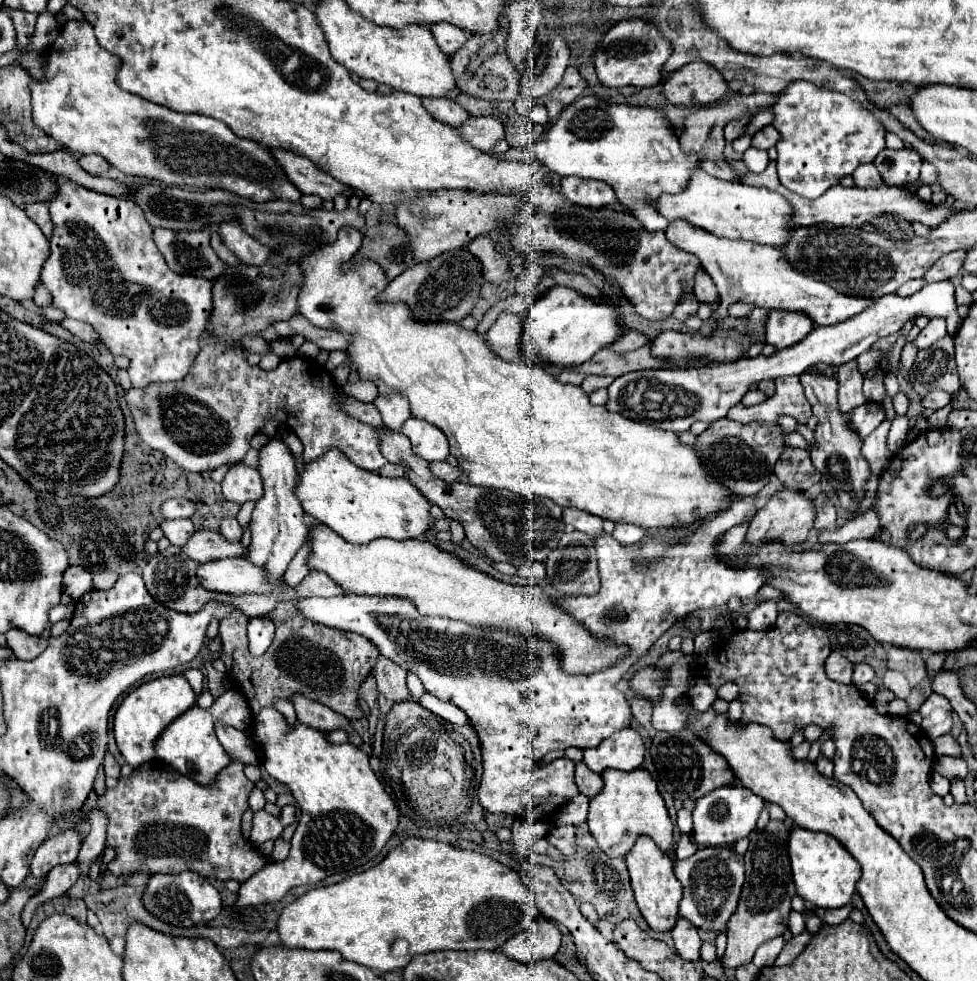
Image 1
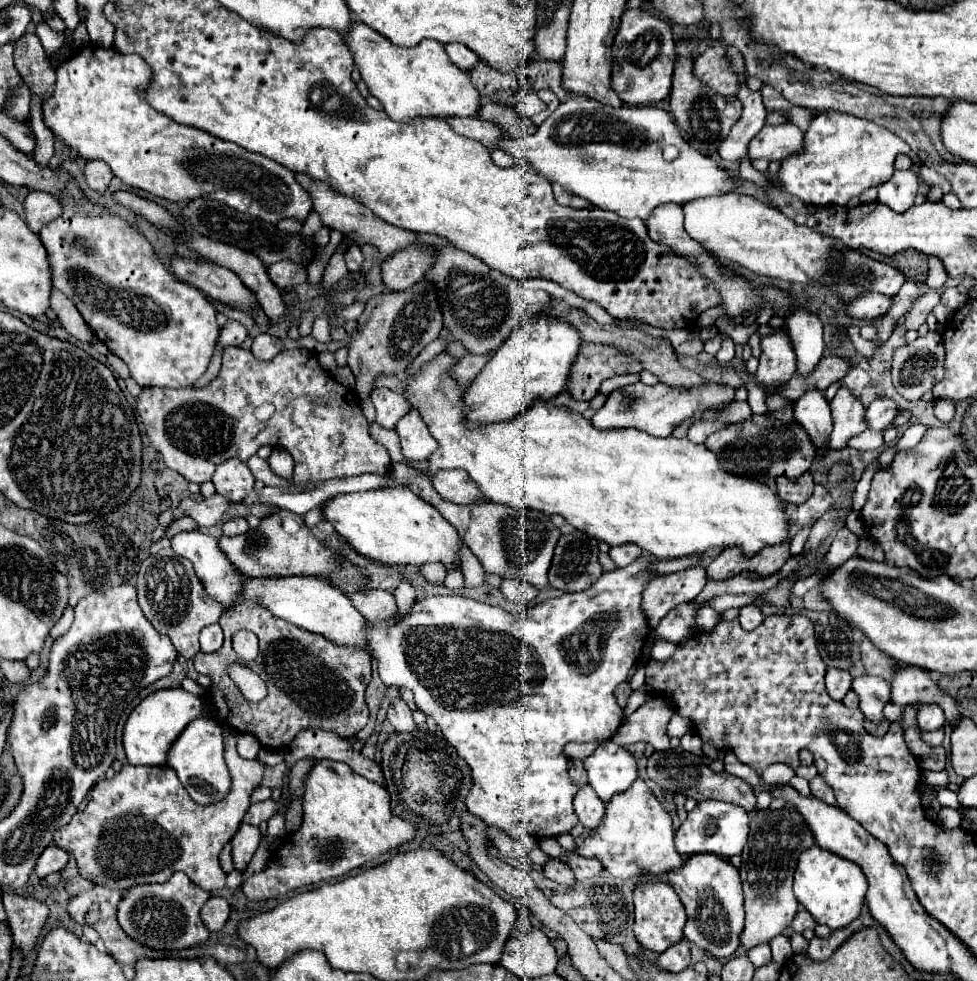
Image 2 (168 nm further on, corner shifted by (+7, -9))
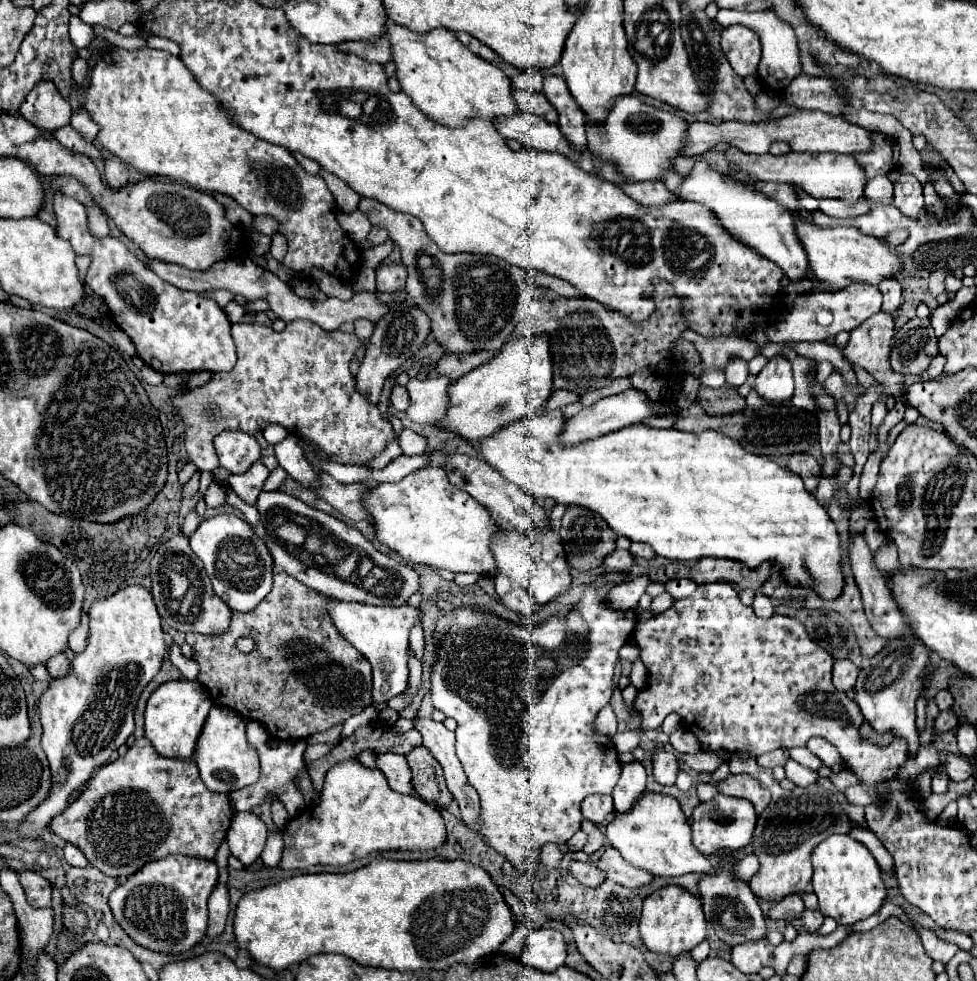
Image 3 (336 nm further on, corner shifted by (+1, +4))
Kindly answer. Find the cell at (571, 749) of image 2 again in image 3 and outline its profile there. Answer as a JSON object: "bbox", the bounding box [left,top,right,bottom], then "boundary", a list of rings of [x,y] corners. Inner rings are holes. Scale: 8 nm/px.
{"bbox":[595,705,617,737],"boundary":[[[611,705],[603,707],[595,719],[595,733],[599,735],[605,735],[605,737],[613,737],[617,733],[617,717],[611,709]]]}

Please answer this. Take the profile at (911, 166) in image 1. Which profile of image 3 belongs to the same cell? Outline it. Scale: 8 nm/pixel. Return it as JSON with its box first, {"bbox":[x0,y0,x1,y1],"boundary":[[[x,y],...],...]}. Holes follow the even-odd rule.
{"bbox":[893,171,925,217],"boundary":[[[899,171],[899,179],[893,183],[893,205],[909,217],[917,217],[917,213],[925,207],[923,187],[915,175]]]}

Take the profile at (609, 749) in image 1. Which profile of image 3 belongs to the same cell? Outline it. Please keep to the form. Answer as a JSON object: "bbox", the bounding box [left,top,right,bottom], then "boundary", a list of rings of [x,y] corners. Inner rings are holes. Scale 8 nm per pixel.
{"bbox":[611,761,647,811],"boundary":[[[621,761],[619,765],[621,765],[621,775],[611,795],[615,801],[615,809],[625,811],[645,791],[647,775],[645,775],[645,767],[639,761],[631,761],[631,763]]]}

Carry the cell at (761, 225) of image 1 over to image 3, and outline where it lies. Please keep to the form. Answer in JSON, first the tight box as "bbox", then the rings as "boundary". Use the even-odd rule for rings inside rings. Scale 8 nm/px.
{"bbox":[793,213,901,289],"boundary":[[[793,213],[793,223],[795,233],[807,253],[811,273],[827,287],[843,289],[857,281],[877,285],[881,279],[897,275],[901,271],[899,257],[893,255],[881,239],[865,235],[857,227],[819,227],[815,223],[805,221],[805,217],[799,213]]]}

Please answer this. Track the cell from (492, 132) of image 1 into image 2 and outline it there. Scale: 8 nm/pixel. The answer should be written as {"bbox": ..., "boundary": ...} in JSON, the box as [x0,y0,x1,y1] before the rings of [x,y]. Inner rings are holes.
{"bbox":[501,96,737,220],"boundary":[[[571,96],[567,102],[561,102],[559,108],[539,126],[533,136],[521,140],[503,140],[501,150],[513,154],[525,164],[535,166],[539,176],[549,182],[559,182],[569,192],[589,200],[601,210],[617,212],[623,218],[641,218],[647,220],[653,208],[665,202],[685,204],[699,196],[727,194],[735,190],[737,176],[721,168],[711,156],[699,154],[685,138],[677,124],[665,110],[653,106],[621,106],[611,108],[589,100],[585,96]]]}

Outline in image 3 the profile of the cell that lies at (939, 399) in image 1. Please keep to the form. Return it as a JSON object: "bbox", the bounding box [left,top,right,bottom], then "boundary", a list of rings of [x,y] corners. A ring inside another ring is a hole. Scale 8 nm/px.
{"bbox":[879,401,905,441],"boundary":[[[897,401],[895,407],[887,413],[887,417],[885,417],[885,421],[883,421],[881,429],[879,429],[879,439],[881,439],[881,441],[885,441],[887,431],[889,431],[891,427],[895,427],[895,425],[903,419],[903,413],[905,413],[905,403],[903,403],[903,401]]]}

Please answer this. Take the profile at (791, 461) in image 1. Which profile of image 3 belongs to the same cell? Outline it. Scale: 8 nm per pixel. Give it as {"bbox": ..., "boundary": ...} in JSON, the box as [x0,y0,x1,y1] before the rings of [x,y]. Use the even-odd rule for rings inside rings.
{"bbox":[787,453,821,491],"boundary":[[[807,453],[791,455],[787,467],[803,479],[807,491],[813,491],[817,487],[819,479],[821,479],[821,467],[813,455],[807,455]]]}

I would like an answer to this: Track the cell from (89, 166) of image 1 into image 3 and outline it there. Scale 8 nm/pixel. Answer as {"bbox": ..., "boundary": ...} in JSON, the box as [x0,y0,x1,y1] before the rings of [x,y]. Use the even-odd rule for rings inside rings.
{"bbox":[105,159,127,189],"boundary":[[[105,159],[105,179],[113,189],[119,189],[127,183],[127,167],[119,159]]]}

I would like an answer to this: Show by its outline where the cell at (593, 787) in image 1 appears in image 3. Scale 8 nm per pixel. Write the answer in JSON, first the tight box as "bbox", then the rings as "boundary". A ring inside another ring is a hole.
{"bbox":[583,795,613,823],"boundary":[[[589,795],[583,799],[583,817],[593,821],[593,823],[601,823],[607,819],[607,815],[611,815],[613,809],[613,799],[611,795]]]}

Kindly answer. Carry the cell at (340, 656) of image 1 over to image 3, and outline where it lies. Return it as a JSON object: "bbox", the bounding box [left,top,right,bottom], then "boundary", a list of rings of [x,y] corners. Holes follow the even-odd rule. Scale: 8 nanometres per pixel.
{"bbox":[187,571,371,741],"boundary":[[[275,571],[273,575],[273,589],[271,593],[251,611],[251,613],[233,613],[231,617],[231,623],[229,623],[229,633],[225,631],[225,635],[197,635],[197,633],[187,633],[187,643],[193,647],[195,651],[195,661],[199,663],[201,671],[197,675],[197,681],[203,683],[211,695],[211,701],[215,705],[221,705],[221,707],[229,707],[233,711],[237,711],[241,717],[249,719],[249,721],[259,721],[263,727],[267,727],[267,733],[271,739],[275,741],[287,741],[287,739],[307,739],[319,731],[325,731],[337,723],[345,723],[349,717],[361,713],[369,701],[371,701],[371,669],[369,669],[369,661],[365,661],[365,657],[353,647],[349,645],[339,633],[337,629],[333,629],[333,623],[329,621],[329,617],[325,617],[321,613],[321,603],[323,603],[323,597],[317,595],[313,589],[301,585],[297,579],[289,577],[287,573],[281,573],[281,571]],[[239,637],[251,637],[257,641],[257,653],[253,655],[243,655],[235,649],[235,641]],[[259,657],[267,659],[267,663],[263,667],[259,667]]]}

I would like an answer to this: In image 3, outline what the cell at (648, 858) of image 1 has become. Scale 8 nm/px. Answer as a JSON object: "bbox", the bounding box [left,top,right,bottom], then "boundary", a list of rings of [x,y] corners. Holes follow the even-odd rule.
{"bbox":[639,885,707,957],"boundary":[[[665,885],[665,887],[653,891],[643,901],[639,933],[649,951],[667,953],[671,957],[675,957],[681,951],[691,951],[695,945],[699,945],[705,939],[705,935],[707,935],[705,927],[707,925],[705,925],[701,901],[681,885]]]}

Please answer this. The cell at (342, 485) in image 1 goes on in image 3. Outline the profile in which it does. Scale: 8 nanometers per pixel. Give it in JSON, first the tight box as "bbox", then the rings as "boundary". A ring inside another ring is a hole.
{"bbox":[361,467,499,577],"boundary":[[[425,467],[397,483],[371,487],[365,491],[361,503],[375,527],[377,541],[407,563],[453,573],[479,573],[483,577],[497,573],[489,539],[499,527],[483,505],[449,483],[445,469]]]}

